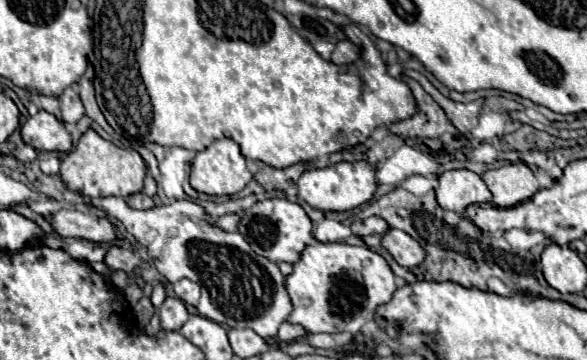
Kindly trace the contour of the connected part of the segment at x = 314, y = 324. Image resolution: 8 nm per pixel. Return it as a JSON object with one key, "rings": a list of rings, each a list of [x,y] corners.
{"rings":[[[316,243],[308,245],[298,263],[294,265],[292,273],[286,277],[286,291],[292,299],[294,311],[288,317],[288,323],[302,325],[308,333],[350,333],[358,335],[360,329],[374,319],[376,309],[384,303],[388,303],[396,291],[396,277],[386,263],[384,257],[374,253],[372,249],[354,247],[348,243]]]}

